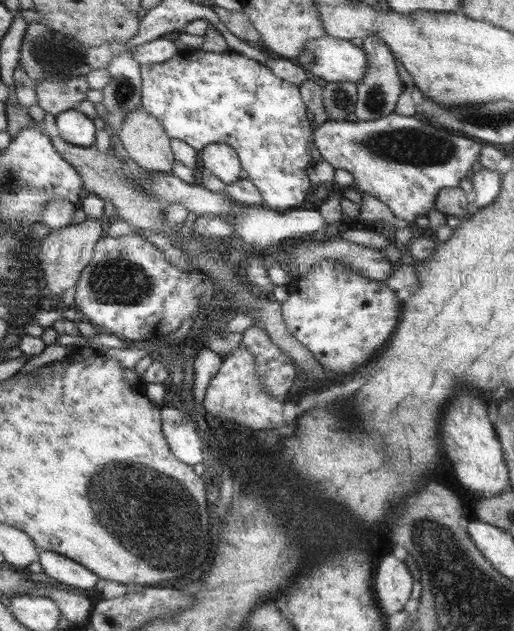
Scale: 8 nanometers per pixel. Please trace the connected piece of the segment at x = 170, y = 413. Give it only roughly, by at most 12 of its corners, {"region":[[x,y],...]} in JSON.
{"region":[[175,407],[161,412],[166,441],[188,465],[202,463],[204,441]]}

